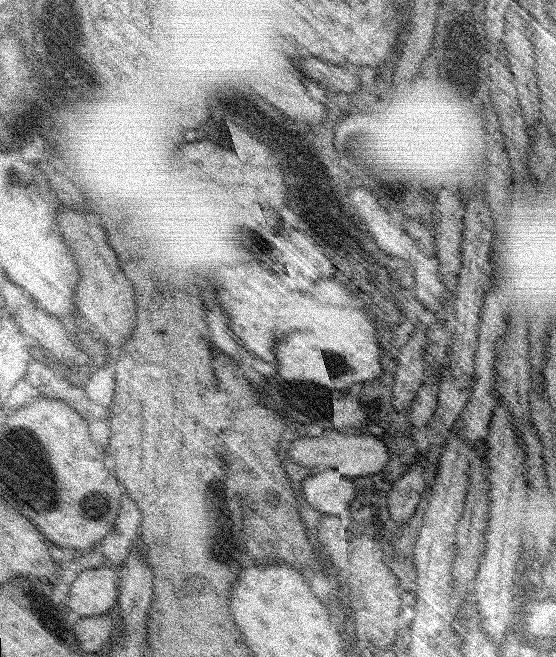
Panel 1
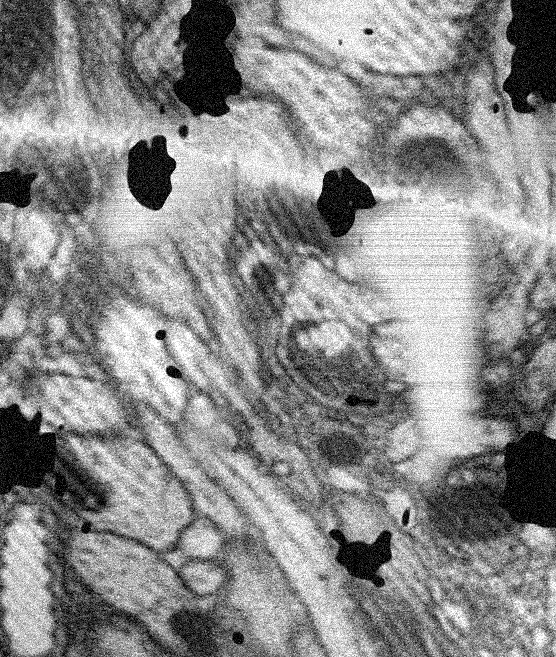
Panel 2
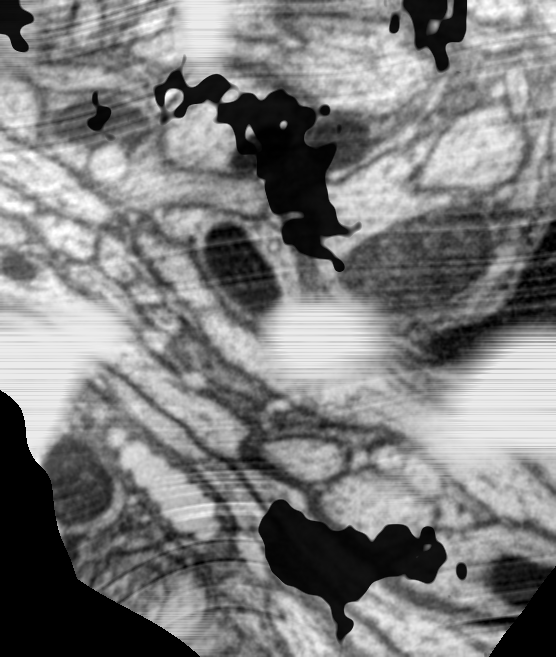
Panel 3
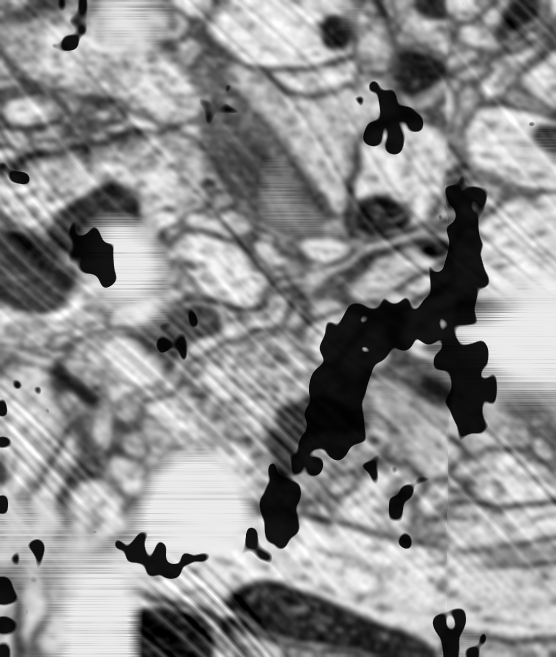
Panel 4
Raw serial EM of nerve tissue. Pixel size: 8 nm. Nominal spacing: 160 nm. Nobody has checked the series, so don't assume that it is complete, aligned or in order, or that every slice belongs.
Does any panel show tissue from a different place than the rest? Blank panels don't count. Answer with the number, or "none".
4

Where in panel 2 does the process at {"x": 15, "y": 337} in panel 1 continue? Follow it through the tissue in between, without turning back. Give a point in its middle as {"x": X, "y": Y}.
{"x": 39, "y": 238}

